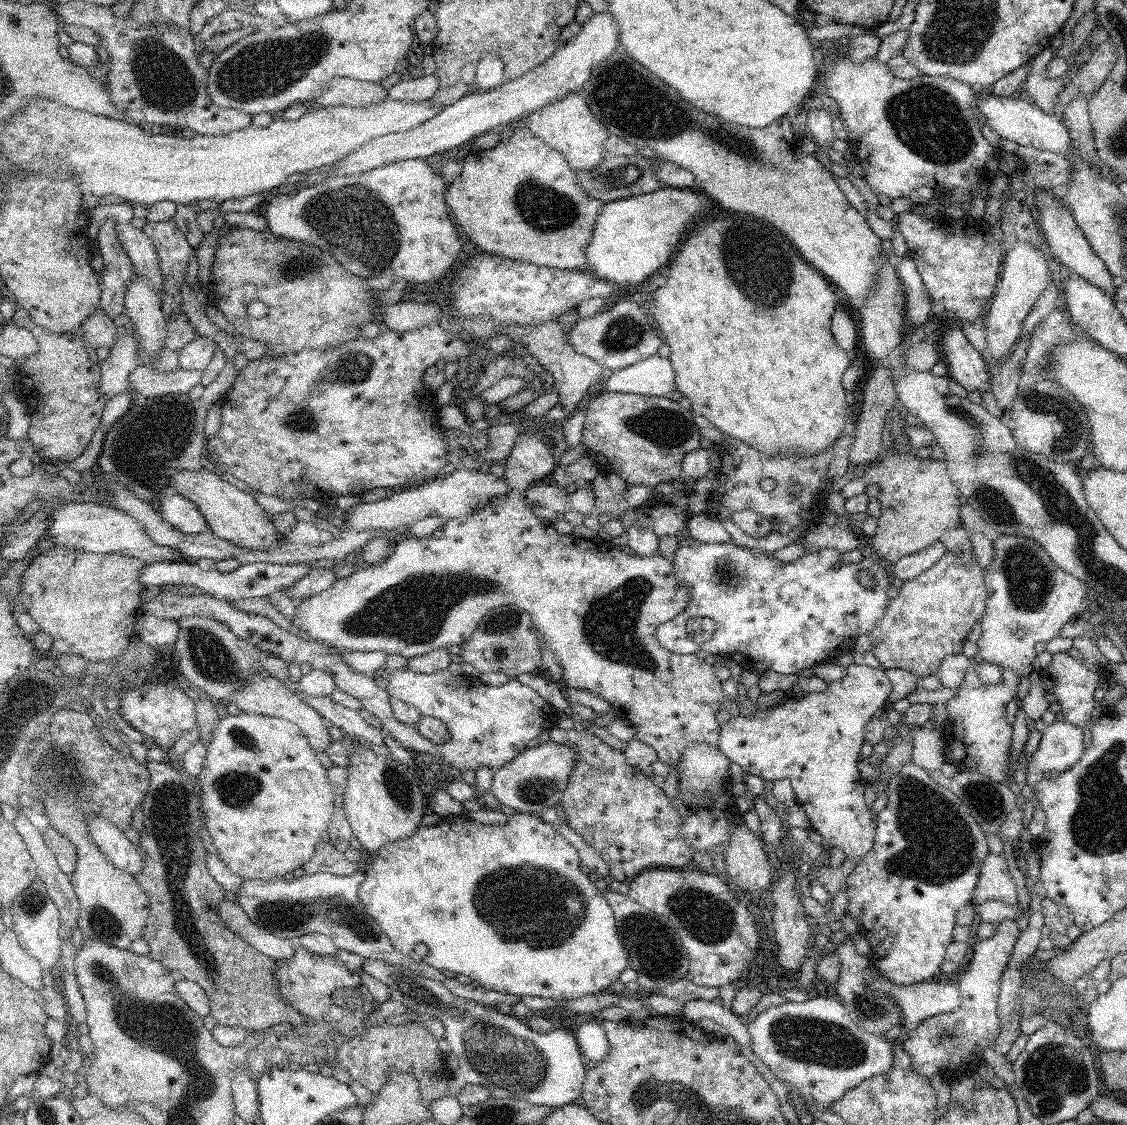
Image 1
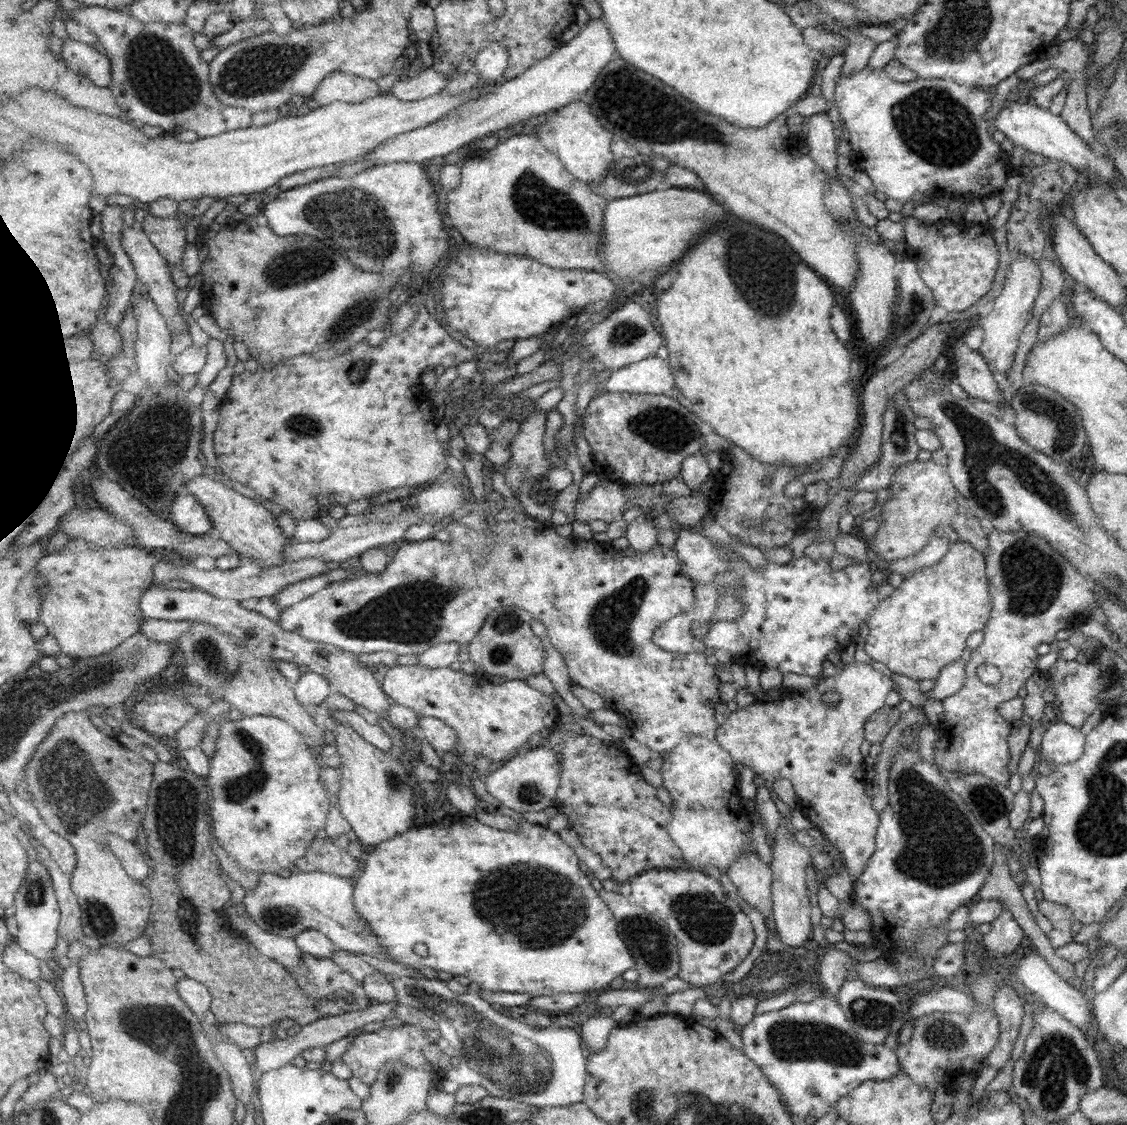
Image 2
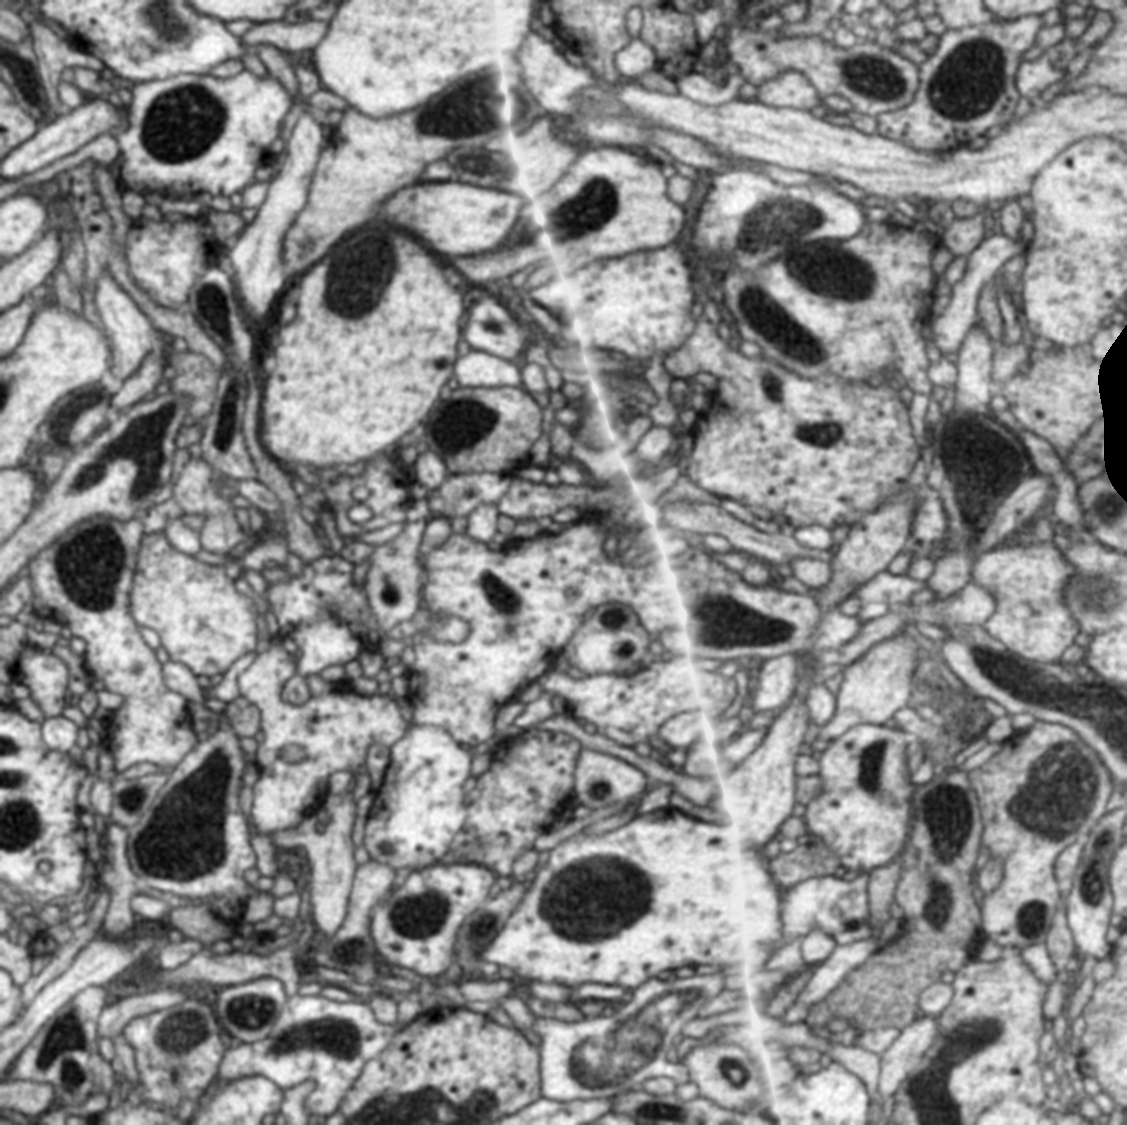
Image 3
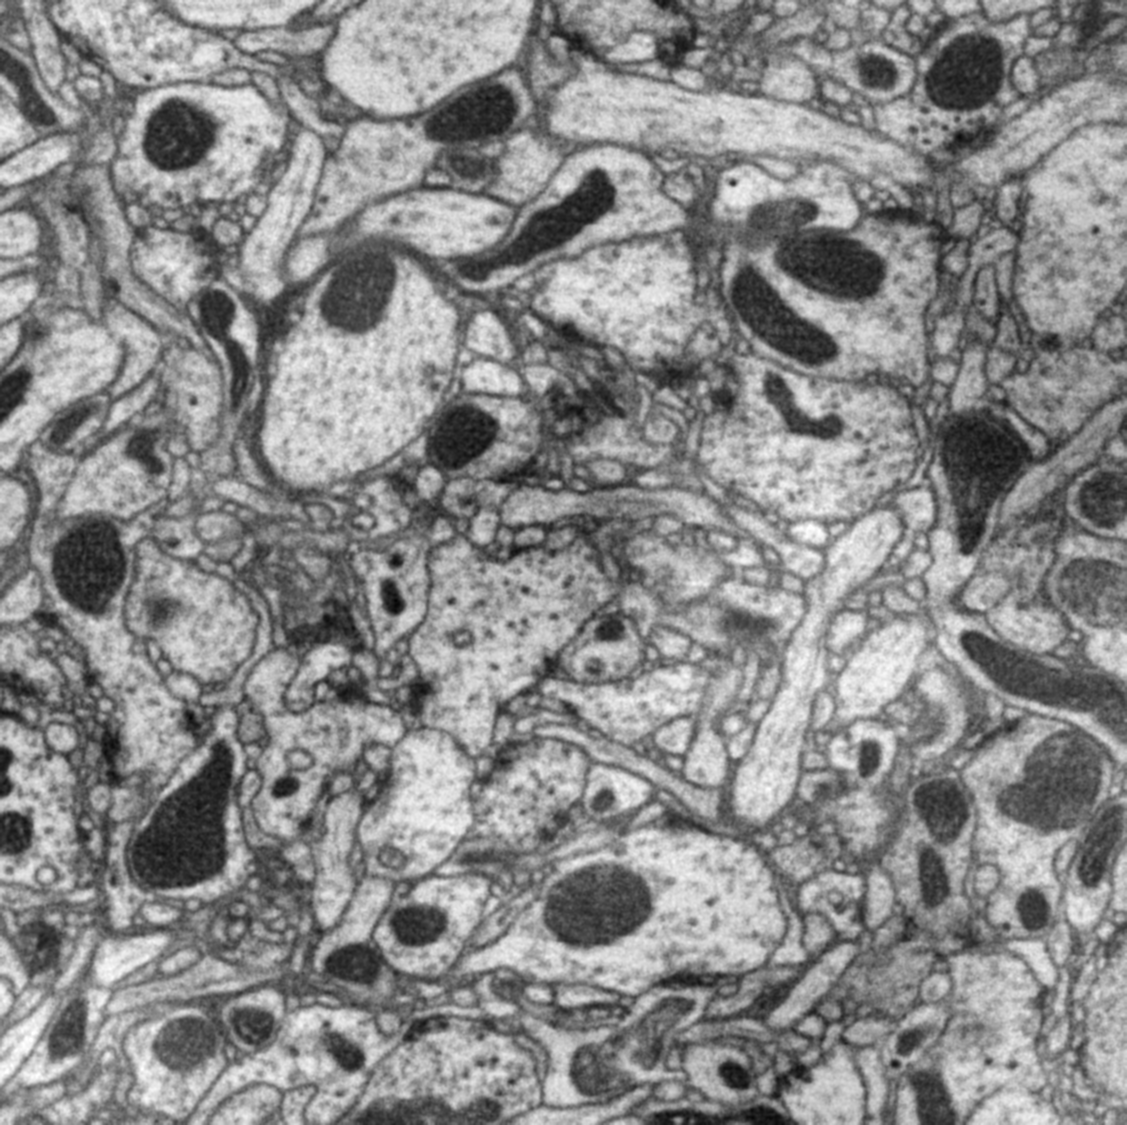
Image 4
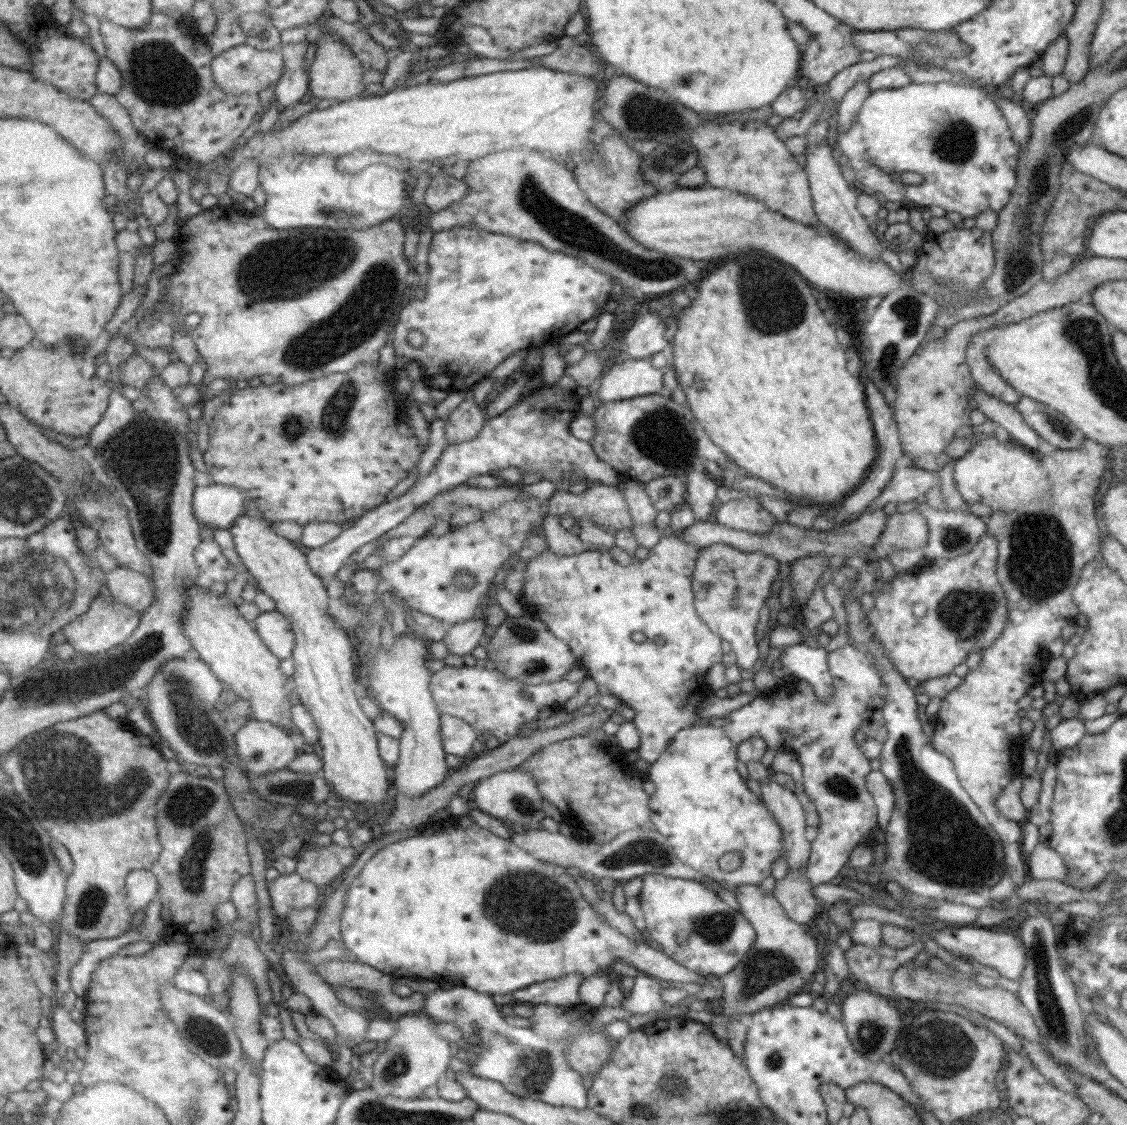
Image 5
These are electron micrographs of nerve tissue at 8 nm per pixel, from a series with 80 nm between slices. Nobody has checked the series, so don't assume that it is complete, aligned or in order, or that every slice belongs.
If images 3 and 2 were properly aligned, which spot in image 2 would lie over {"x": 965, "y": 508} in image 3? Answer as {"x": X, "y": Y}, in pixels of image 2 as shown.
{"x": 163, "y": 501}

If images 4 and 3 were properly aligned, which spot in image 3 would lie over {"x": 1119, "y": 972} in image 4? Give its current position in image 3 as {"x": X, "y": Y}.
{"x": 1121, "y": 979}

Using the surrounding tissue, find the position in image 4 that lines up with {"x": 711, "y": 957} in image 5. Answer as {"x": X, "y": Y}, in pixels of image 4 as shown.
{"x": 415, "y": 957}

